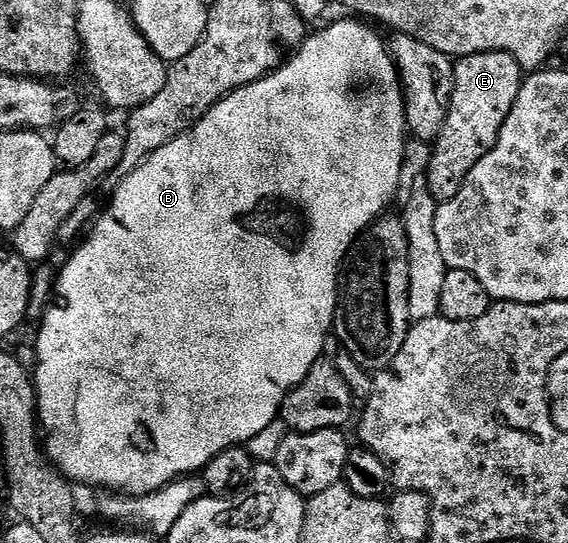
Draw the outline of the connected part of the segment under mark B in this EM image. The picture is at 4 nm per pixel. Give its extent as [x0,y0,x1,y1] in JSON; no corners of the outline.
[34,19,409,496]

